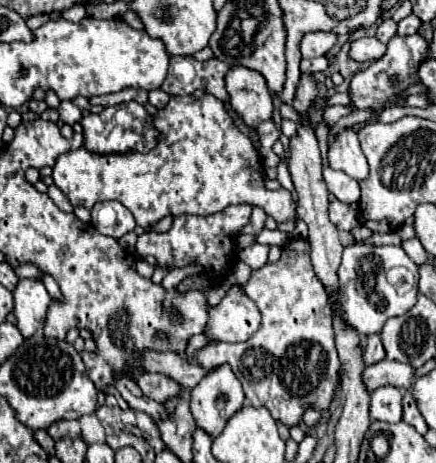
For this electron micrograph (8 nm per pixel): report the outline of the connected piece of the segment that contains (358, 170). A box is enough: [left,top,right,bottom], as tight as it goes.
[328,129,368,181]

